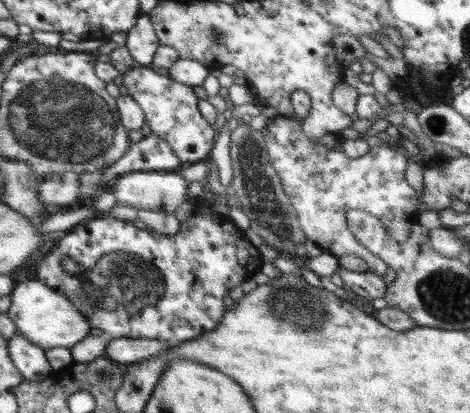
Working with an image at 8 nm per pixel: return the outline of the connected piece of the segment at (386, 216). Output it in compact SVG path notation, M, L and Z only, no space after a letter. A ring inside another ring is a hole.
M300 89L292 92L291 103L295 110L295 116L284 118L277 115L271 119L272 123L266 125L268 133L265 138L267 155L269 156L270 167L274 168L276 175L282 181L284 195L290 199L292 207L297 214L298 223L302 227L304 235L308 240L319 245L324 252L340 257L346 254L355 254L367 262L368 271L375 272L385 278L387 286L395 281L395 270L380 260L373 252L365 246L360 245L356 238L350 233L347 226L346 213L350 209L364 210L375 217L378 217L384 226L387 234L397 242L403 243L410 238L412 226L419 221L419 196L414 188L406 182L405 173L408 167L408 156L398 146L392 148L388 146L377 146L364 153L356 159L350 159L342 152L343 139L339 132L328 133L318 141L311 141L299 127L299 122L309 113L311 98Z

